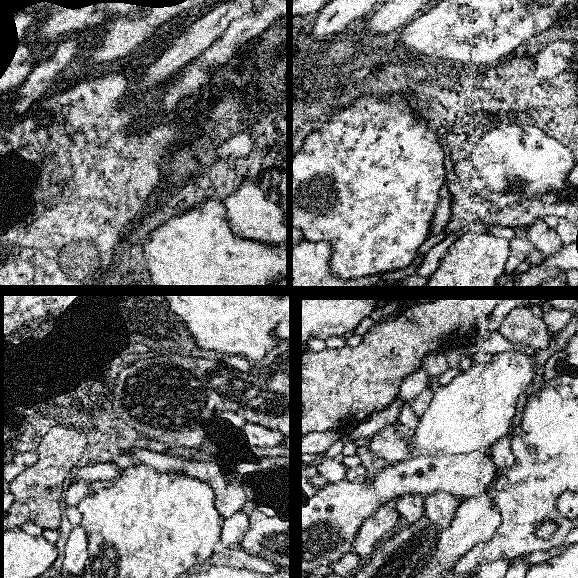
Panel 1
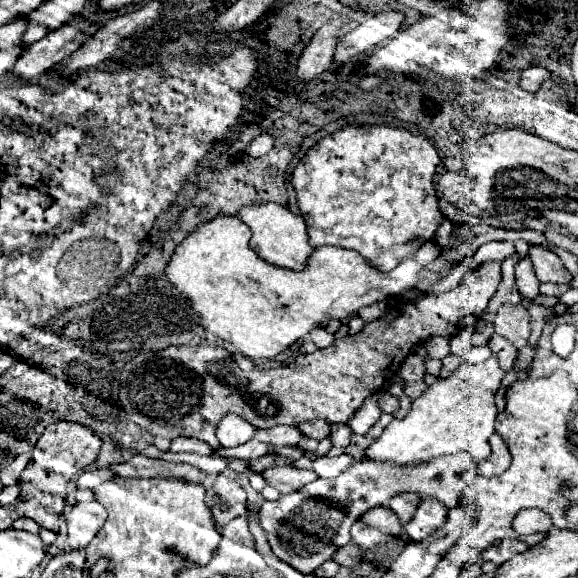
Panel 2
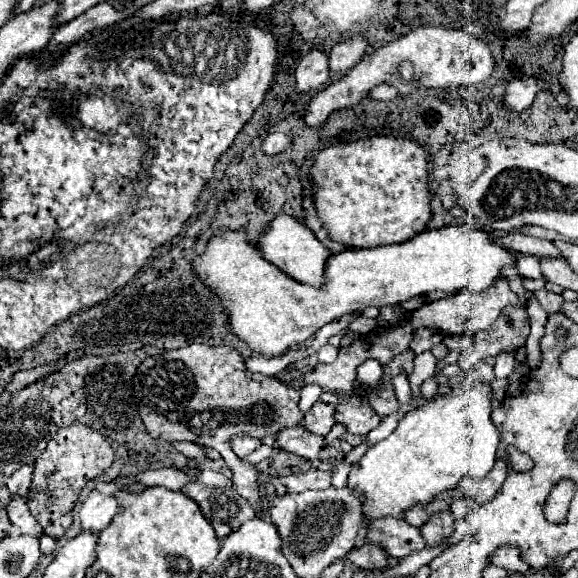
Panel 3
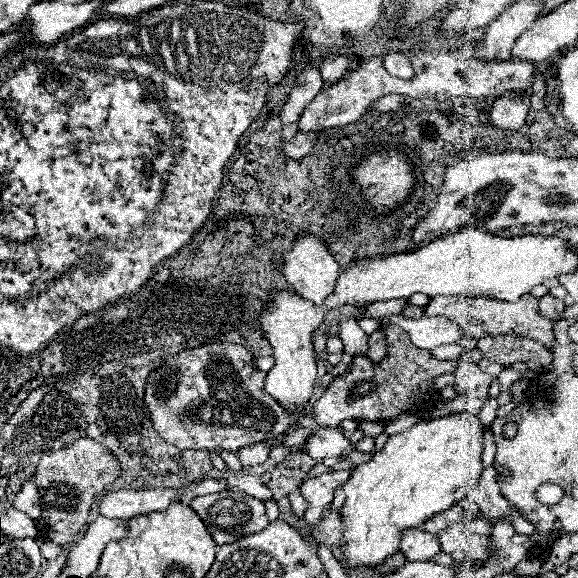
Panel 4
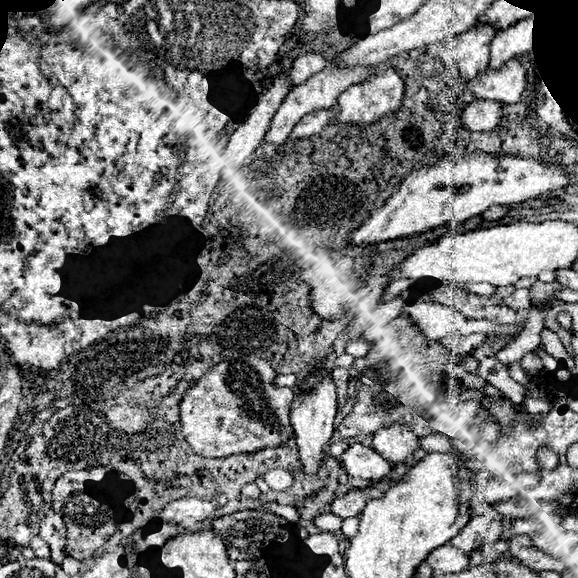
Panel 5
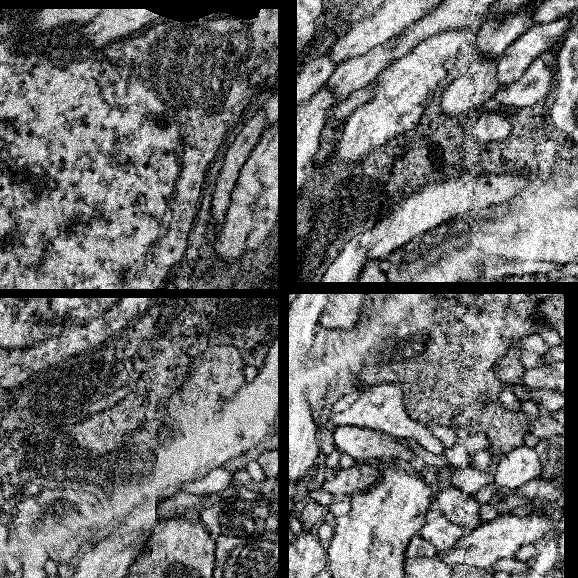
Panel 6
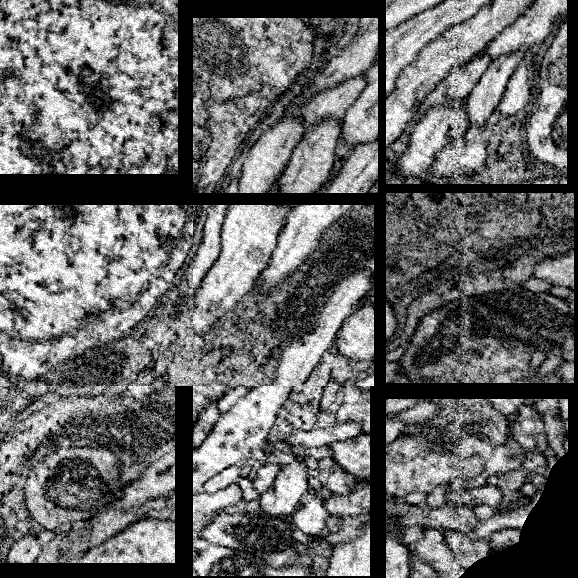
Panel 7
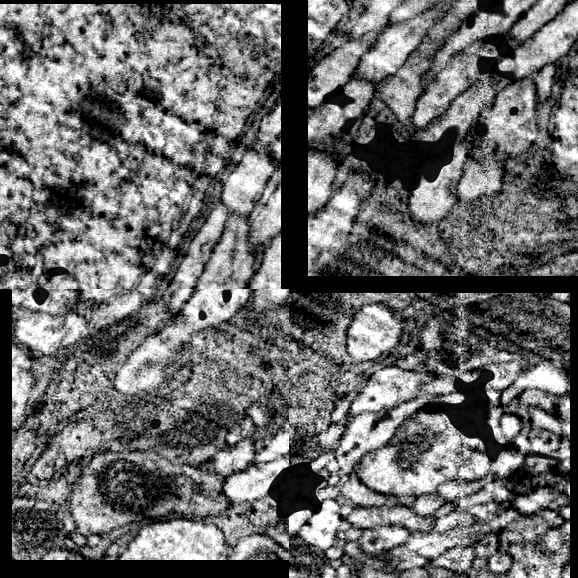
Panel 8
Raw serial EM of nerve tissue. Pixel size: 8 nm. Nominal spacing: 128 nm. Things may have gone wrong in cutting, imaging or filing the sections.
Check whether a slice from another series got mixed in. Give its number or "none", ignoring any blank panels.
none

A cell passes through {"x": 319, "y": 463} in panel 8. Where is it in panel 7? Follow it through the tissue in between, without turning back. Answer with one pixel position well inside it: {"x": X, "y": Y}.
{"x": 239, "y": 438}

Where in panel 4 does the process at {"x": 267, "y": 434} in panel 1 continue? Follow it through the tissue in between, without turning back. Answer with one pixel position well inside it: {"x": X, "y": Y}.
{"x": 328, "y": 442}

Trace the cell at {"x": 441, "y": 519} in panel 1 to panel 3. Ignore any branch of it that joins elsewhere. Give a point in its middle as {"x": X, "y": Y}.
{"x": 441, "y": 527}

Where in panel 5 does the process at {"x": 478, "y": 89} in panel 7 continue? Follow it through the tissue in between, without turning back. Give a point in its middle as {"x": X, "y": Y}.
{"x": 518, "y": 41}

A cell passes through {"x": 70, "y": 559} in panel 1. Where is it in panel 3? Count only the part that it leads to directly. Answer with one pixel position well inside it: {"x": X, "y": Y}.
{"x": 98, "y": 511}

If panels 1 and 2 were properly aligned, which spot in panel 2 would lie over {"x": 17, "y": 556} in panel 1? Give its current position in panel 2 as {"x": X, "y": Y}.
{"x": 14, "y": 549}

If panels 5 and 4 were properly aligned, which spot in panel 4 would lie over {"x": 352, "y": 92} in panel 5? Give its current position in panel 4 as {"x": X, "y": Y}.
{"x": 369, "y": 105}

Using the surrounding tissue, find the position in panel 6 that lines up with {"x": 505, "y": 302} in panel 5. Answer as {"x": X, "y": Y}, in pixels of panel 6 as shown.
{"x": 518, "y": 300}

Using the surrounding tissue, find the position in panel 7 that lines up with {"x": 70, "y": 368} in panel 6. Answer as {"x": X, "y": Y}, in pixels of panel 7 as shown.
{"x": 92, "y": 352}

